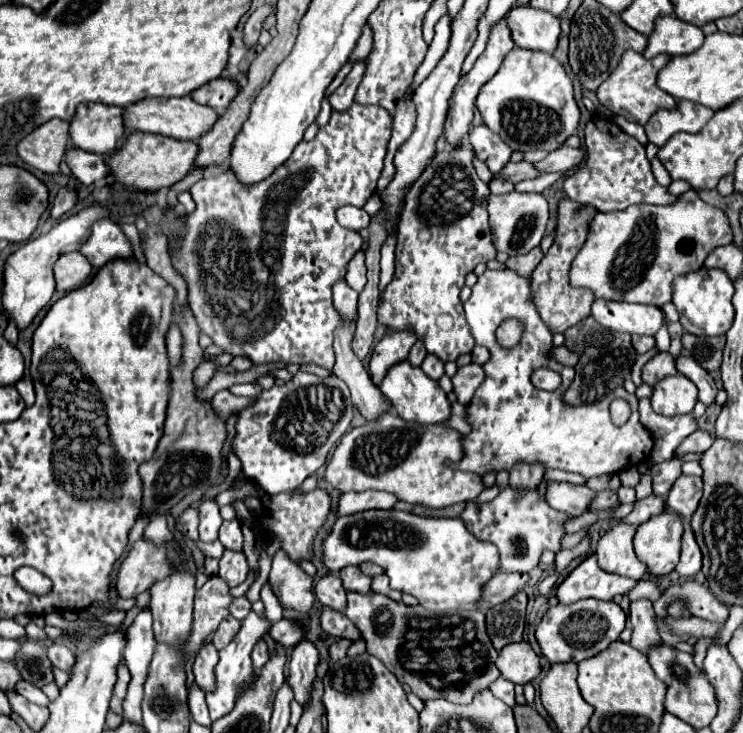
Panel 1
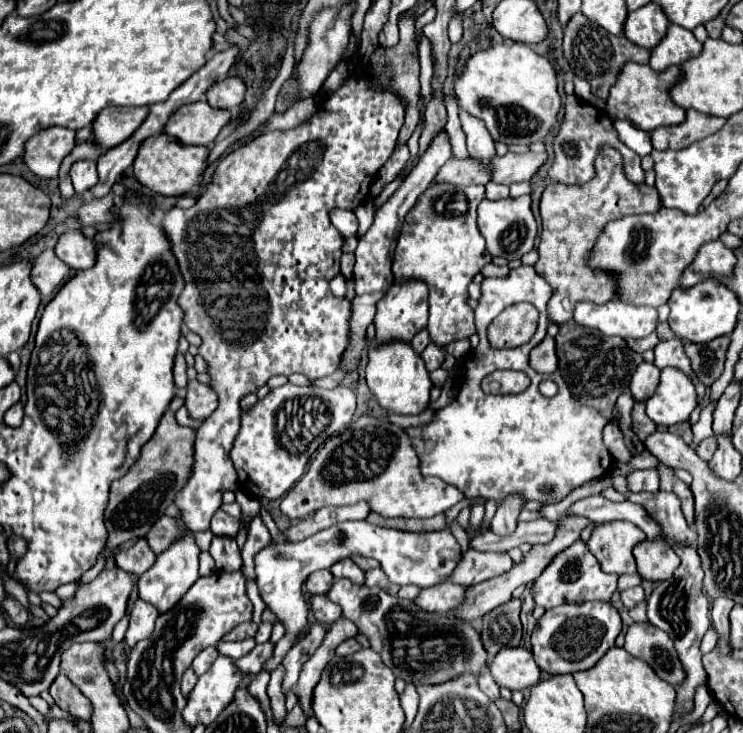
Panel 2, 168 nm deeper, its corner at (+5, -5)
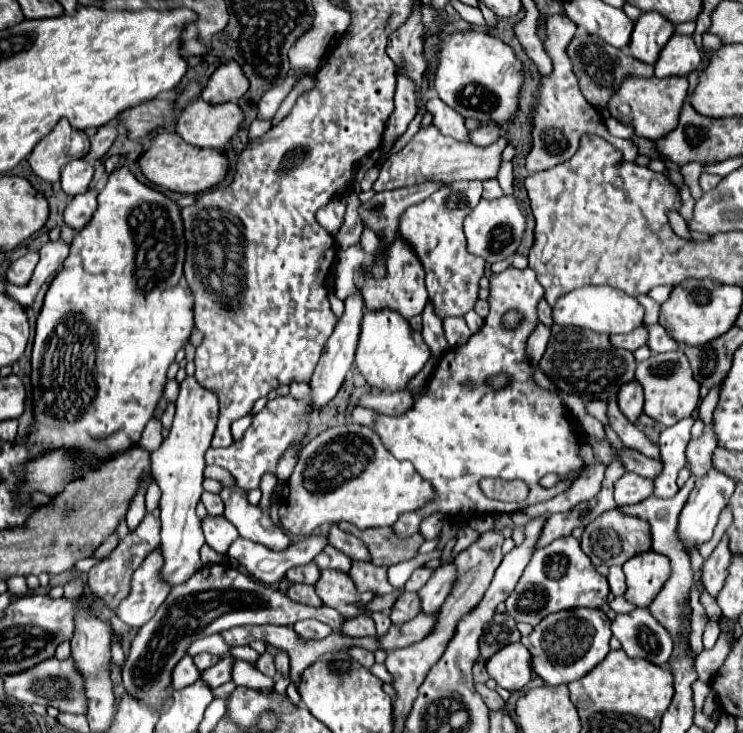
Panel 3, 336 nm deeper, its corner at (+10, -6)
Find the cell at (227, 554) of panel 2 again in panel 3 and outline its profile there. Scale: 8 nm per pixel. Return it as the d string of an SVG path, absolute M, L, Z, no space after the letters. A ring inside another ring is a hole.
M206 515L202 521L202 531L204 531L206 543L218 553L226 553L226 545L230 545L234 537L238 537L238 531L234 529L234 525L230 525L230 521L226 521L226 517L222 515L220 517Z

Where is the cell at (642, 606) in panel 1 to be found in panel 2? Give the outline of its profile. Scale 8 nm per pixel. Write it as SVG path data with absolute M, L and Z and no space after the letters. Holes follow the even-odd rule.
M637 586L637 588L629 588L629 590L623 590L621 592L621 602L627 610L635 608L639 602L645 602L645 594L643 594L643 588Z

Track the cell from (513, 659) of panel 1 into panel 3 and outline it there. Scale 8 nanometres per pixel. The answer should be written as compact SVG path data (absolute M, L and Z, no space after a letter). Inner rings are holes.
M510 643L486 661L486 669L500 687L520 691L532 679L532 657L522 643Z

